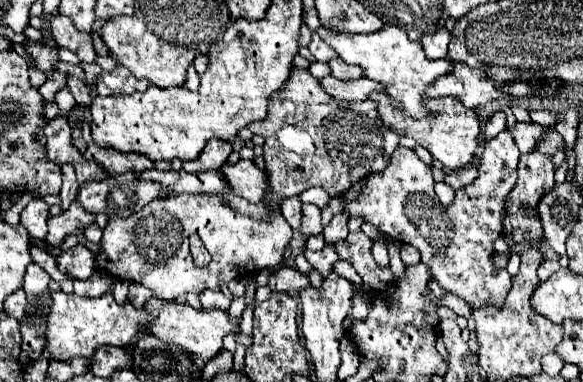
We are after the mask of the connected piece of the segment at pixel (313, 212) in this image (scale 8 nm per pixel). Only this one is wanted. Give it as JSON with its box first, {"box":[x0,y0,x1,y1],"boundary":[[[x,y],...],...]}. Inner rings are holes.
{"box":[301,204,323,236],"boundary":[[[303,204],[301,206],[301,234],[303,236],[315,236],[319,232],[323,232],[321,226],[321,208],[315,204]]]}

